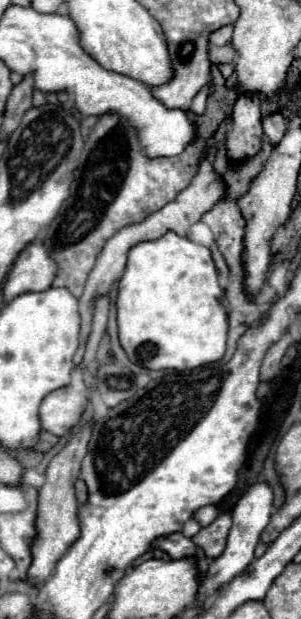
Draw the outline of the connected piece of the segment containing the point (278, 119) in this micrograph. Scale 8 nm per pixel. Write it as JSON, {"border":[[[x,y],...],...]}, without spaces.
{"border":[[[281,112],[263,116],[263,132],[269,136],[271,144],[277,144],[285,134],[285,116]]]}

